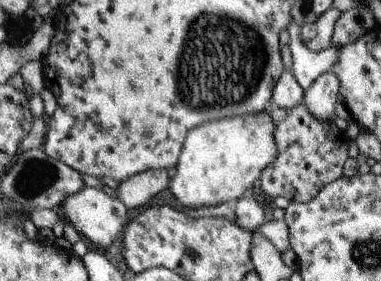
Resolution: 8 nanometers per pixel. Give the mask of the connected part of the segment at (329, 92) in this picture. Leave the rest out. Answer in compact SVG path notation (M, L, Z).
M326 71L309 88L303 90L303 102L312 117L318 121L334 121L339 89L338 77L332 71Z

